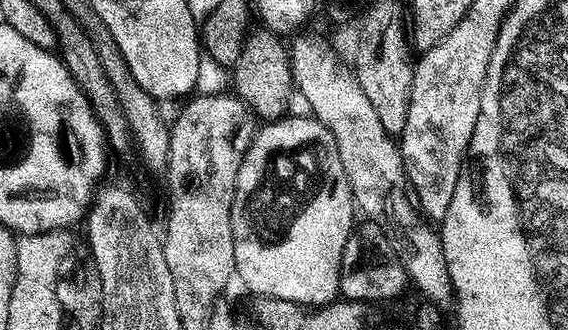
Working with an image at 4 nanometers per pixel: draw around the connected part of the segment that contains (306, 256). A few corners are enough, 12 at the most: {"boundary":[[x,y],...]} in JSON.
{"boundary":[[313,117],[257,128],[232,201],[237,278],[258,297],[339,298],[356,226],[344,167],[304,213],[242,213],[270,151],[338,139]]}

